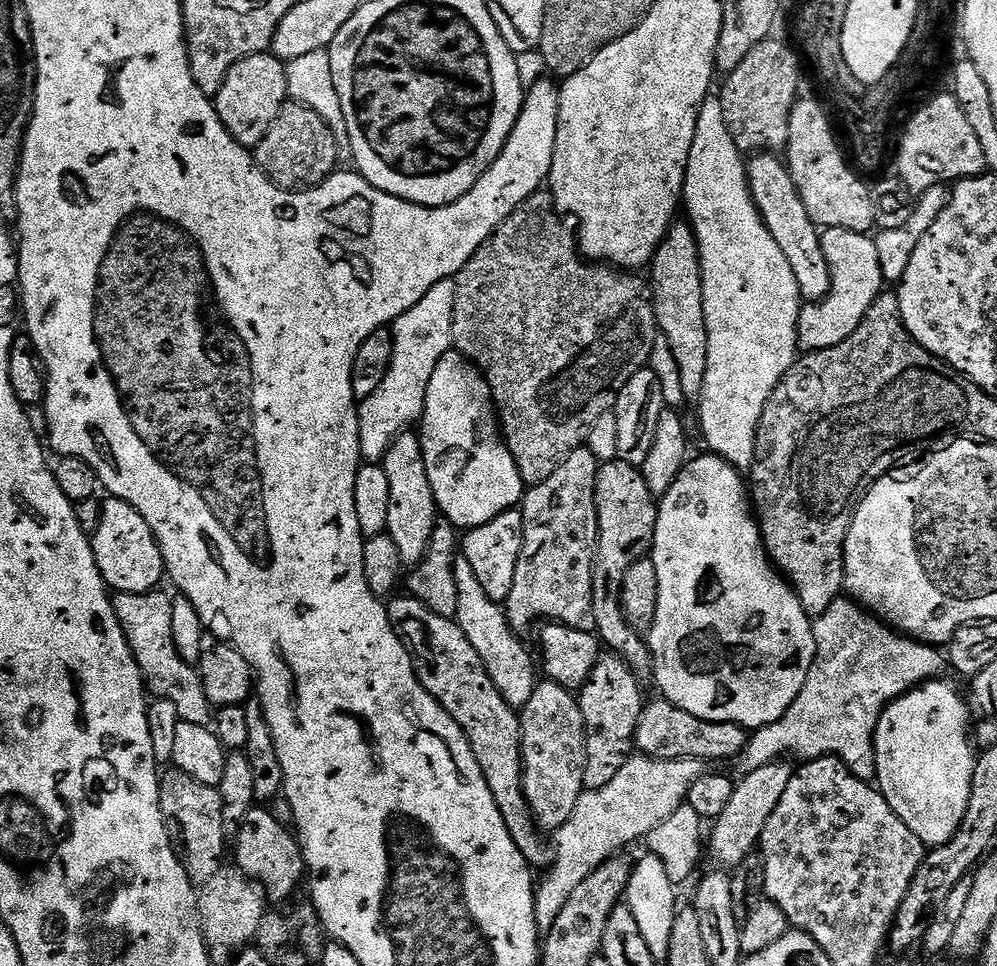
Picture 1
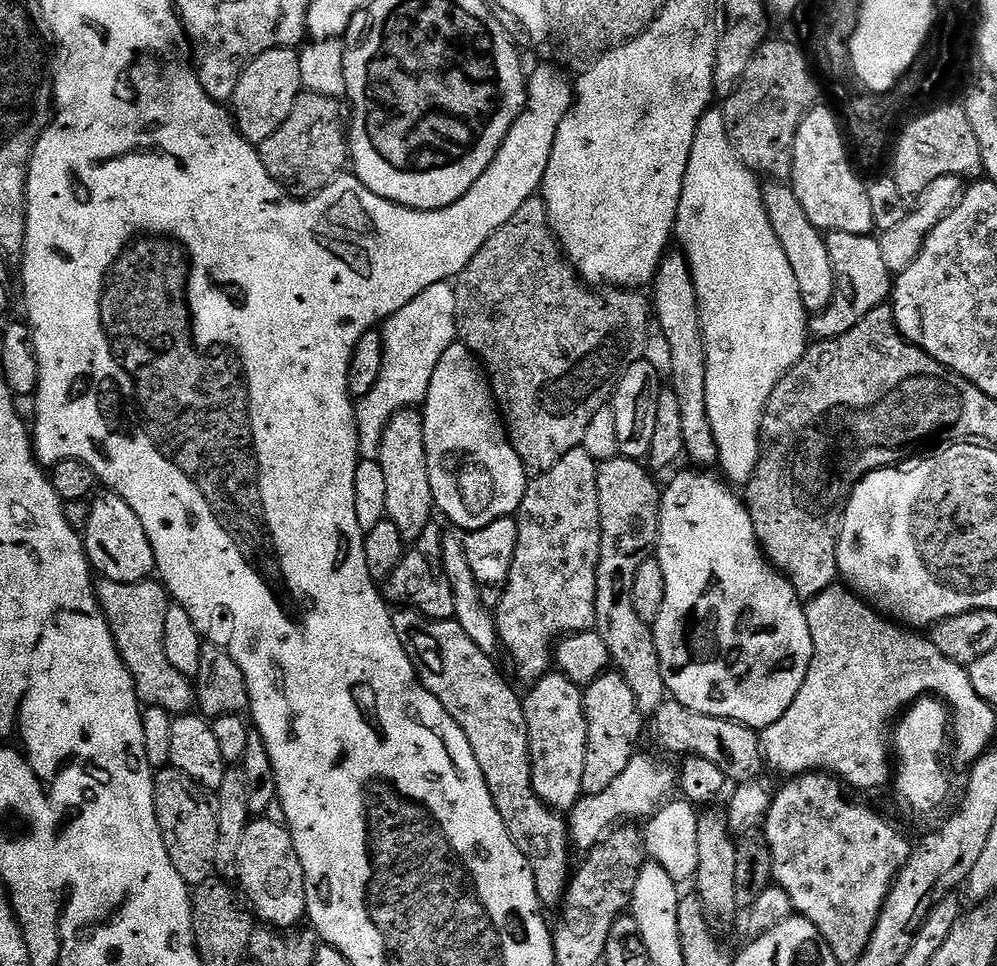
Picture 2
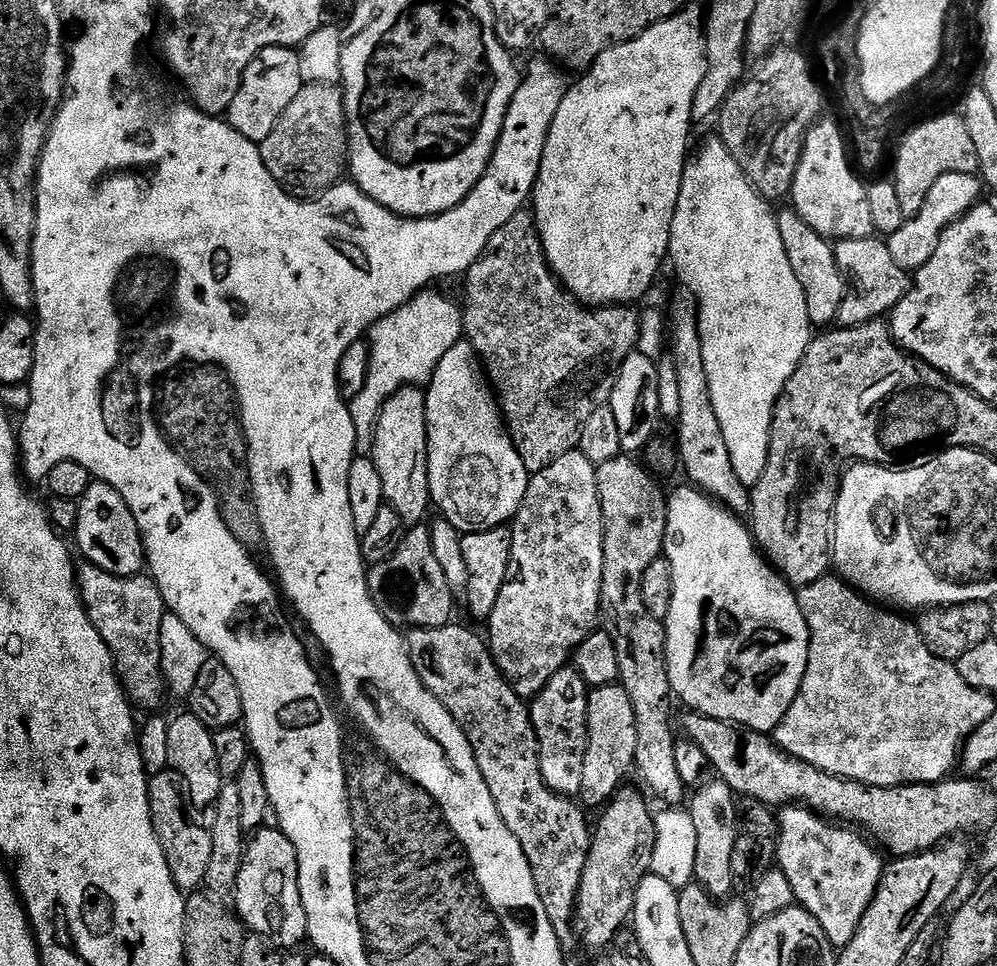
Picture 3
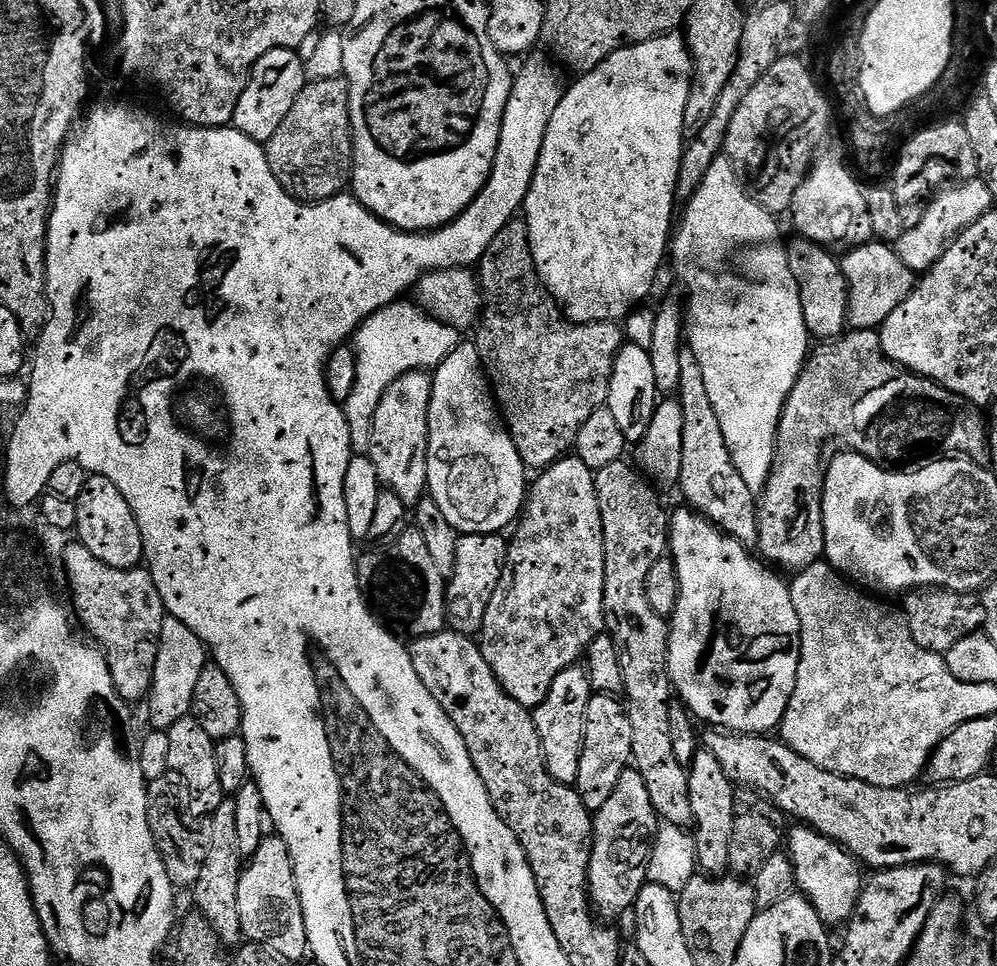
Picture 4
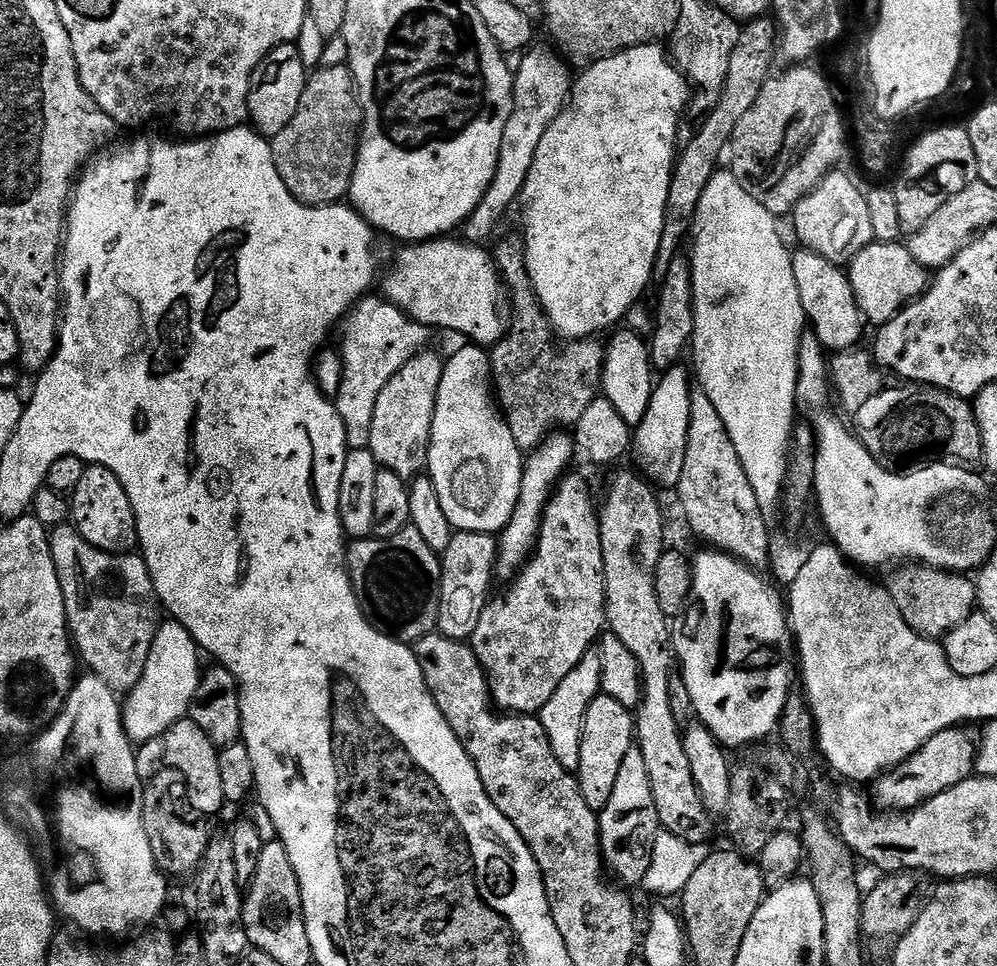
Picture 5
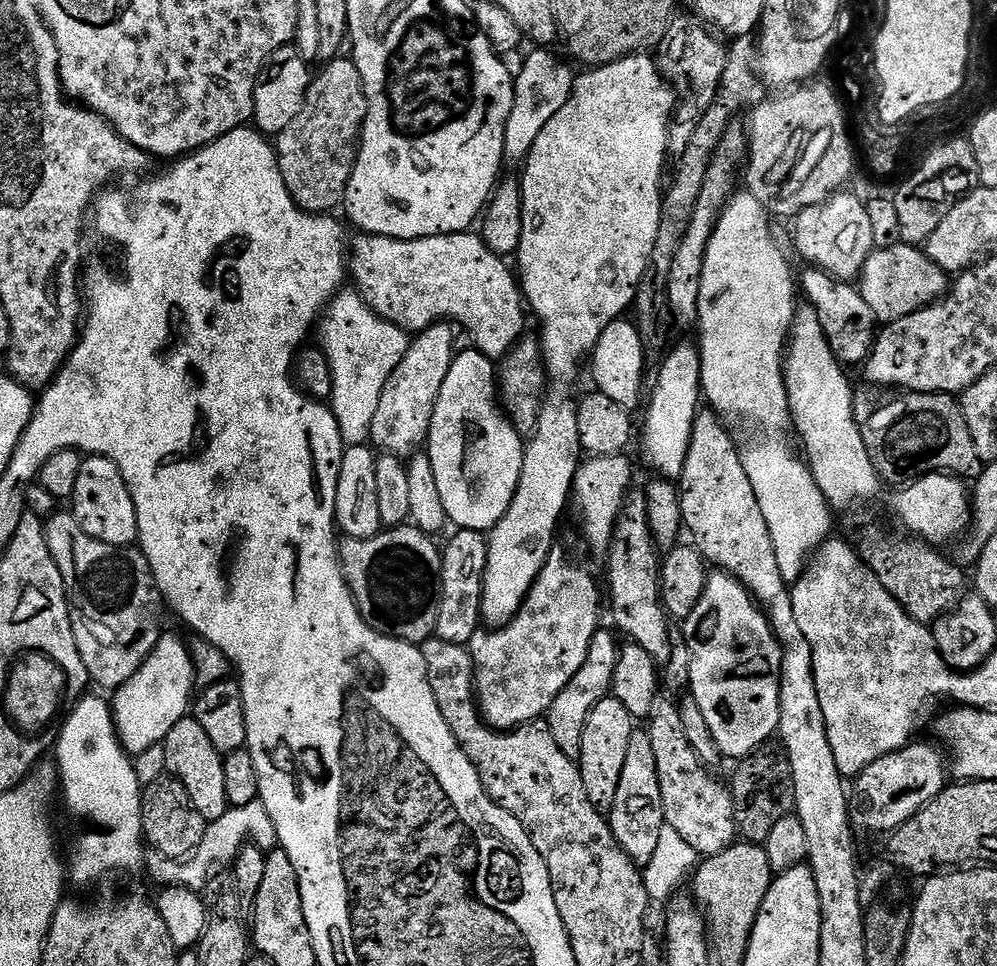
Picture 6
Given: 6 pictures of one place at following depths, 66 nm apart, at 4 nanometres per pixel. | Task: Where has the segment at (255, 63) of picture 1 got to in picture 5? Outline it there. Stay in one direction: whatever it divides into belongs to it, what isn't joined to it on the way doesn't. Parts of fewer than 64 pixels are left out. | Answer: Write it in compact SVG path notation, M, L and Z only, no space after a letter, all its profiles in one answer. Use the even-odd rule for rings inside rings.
M295 43L283 44L270 50L270 54L266 54L266 58L262 58L262 62L254 70L250 82L247 119L251 127L265 138L277 136L279 132L286 130L290 118L294 118L298 110L298 102L302 102L309 75L309 69L304 68Z

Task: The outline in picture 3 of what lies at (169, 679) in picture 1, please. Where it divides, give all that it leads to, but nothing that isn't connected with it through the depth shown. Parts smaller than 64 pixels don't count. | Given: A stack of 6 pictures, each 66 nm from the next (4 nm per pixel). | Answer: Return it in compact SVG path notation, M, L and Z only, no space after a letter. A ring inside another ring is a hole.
M87 562L81 563L78 568L78 583L80 597L84 603L84 609L88 611L88 617L93 626L102 634L106 646L112 655L112 661L116 663L116 675L124 686L124 694L133 705L141 704L148 710L156 710L166 697L166 685L164 671L162 670L162 646L160 645L160 631L162 630L162 618L166 615L164 599L153 582L151 575L139 576L115 576L106 574L106 570L98 570L98 566Z

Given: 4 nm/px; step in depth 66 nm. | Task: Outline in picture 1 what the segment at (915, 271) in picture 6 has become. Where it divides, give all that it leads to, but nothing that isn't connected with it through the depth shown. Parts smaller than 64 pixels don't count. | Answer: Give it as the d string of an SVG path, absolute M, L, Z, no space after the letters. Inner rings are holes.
M826 228L820 233L822 254L830 266L830 290L826 298L808 302L801 307L798 318L798 345L805 353L821 352L846 342L866 318L870 306L885 291L886 281L882 264L878 262L878 246L871 235L854 230Z

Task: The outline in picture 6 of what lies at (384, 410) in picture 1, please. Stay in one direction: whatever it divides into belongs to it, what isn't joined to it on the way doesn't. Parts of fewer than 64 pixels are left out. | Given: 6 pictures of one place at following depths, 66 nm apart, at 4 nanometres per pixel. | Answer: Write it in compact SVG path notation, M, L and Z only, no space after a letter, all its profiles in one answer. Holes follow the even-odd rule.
M341 290L330 301L322 319L318 324L318 347L326 354L330 362L330 370L334 378L330 407L336 416L338 430L342 434L345 445L368 444L372 423L374 422L374 410L378 410L378 398L382 398L382 390L394 374L394 370L402 362L410 343L409 333L400 328L394 322L382 318L369 304L364 301L359 291Z

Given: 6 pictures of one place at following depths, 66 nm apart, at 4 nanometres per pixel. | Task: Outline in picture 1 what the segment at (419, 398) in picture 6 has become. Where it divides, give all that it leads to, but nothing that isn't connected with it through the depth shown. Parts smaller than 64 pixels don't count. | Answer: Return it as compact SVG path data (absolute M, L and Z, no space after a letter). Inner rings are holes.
M409 430L401 434L384 456L382 467L390 481L390 518L387 535L392 537L404 566L415 566L424 561L432 546L438 509L430 478L426 474L426 458L422 454L419 435Z

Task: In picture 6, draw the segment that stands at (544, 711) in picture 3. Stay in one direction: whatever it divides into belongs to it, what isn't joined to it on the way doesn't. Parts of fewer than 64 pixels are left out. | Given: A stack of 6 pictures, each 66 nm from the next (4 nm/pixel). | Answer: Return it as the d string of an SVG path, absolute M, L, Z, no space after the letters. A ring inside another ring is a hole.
M601 630L594 634L590 642L590 654L586 654L586 662L582 662L582 670L578 670L578 674L574 674L566 690L562 690L558 698L554 698L554 706L550 706L546 717L550 734L554 734L554 742L558 742L566 758L574 761L579 761L580 758L582 734L586 726L586 718L590 718L590 710L594 710L594 706L598 706L598 702L602 702L602 698L610 695L612 690L614 666L619 659L621 649L621 645L616 644L617 633L612 632Z

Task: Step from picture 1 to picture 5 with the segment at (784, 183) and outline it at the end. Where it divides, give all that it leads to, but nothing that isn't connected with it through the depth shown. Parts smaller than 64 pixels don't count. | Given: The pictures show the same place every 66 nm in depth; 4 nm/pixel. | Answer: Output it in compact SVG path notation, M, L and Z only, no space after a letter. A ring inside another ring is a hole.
M796 250L792 252L792 265L794 266L794 279L798 282L798 295L802 297L802 310L807 327L811 335L818 338L818 342L829 353L846 352L861 343L860 335L866 329L866 321L860 314L860 307L856 301L856 295L852 289L852 283L848 280L848 273L839 264L826 262L822 254L814 254L807 250Z

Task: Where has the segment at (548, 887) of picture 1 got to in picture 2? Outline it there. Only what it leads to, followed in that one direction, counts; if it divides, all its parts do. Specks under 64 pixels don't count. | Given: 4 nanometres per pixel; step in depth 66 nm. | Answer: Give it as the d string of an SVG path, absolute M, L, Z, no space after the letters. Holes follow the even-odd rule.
M643 754L633 756L630 766L622 770L622 775L607 790L602 790L602 794L581 796L567 813L571 847L575 851L577 848L580 854L587 854L621 822L643 821L673 795L677 784L678 776L673 769L671 772L666 765Z

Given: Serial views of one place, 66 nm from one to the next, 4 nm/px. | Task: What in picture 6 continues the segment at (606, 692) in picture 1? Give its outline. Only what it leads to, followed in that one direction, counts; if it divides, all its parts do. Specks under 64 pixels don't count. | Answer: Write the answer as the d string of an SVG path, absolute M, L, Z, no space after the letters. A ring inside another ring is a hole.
M608 695L590 710L590 718L586 718L586 726L582 734L582 750L579 766L582 774L582 786L586 786L586 795L594 810L608 814L617 797L618 782L621 781L622 768L626 761L626 750L634 731L634 719L626 706L614 695Z

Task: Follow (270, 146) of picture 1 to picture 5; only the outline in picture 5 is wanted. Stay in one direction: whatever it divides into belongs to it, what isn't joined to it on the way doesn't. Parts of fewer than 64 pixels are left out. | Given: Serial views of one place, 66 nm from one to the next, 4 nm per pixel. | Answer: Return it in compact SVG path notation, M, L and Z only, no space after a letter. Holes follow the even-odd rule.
M347 63L330 66L329 68L323 66L316 68L308 77L308 84L304 87L304 93L302 94L302 102L298 102L298 110L294 114L294 118L290 118L286 130L282 130L277 136L271 137L270 140L272 153L274 154L274 166L278 166L278 174L282 174L282 182L286 182L286 190L290 190L290 194L298 202L317 208L323 204L341 203L351 193L352 175L356 169L356 154L358 151L358 129L361 124L360 94L356 91L356 80L352 76L352 69L348 67Z

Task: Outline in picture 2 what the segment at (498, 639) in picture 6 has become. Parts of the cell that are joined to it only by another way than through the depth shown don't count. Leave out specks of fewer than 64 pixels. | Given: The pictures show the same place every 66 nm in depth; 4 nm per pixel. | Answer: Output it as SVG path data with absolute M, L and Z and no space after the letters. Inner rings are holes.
M581 446L570 450L562 462L535 477L524 491L515 517L518 546L510 566L510 578L494 615L503 651L508 651L516 676L531 686L547 676L554 664L554 642L574 632L591 632L596 626L596 571L600 557L598 514L598 462Z

